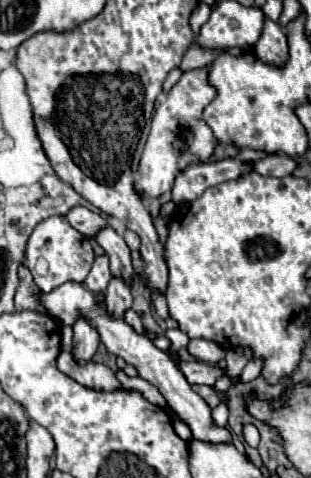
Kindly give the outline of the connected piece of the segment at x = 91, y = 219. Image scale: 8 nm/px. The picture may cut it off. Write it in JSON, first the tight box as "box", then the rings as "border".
{"box":[65,207,111,239],"border":[[[73,207],[65,219],[79,231],[83,233],[87,239],[95,239],[95,233],[99,233],[99,229],[103,229],[103,225],[111,225],[107,219],[103,219],[101,215],[89,211],[87,207]]]}

